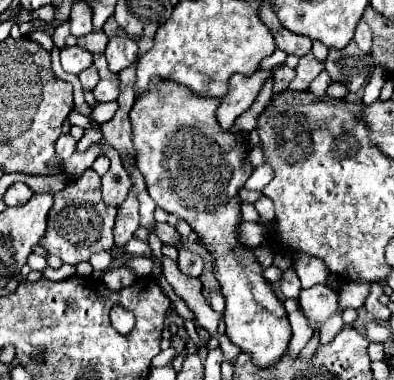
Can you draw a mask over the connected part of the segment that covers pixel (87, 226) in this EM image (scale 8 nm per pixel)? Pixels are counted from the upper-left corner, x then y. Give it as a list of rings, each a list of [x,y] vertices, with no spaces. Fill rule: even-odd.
[[[86,169],[78,179],[70,181],[60,193],[54,193],[54,205],[48,213],[48,229],[40,239],[40,245],[50,253],[58,255],[68,265],[88,261],[90,255],[110,251],[114,245],[112,229],[116,221],[116,207],[102,201],[100,175],[94,169]]]

